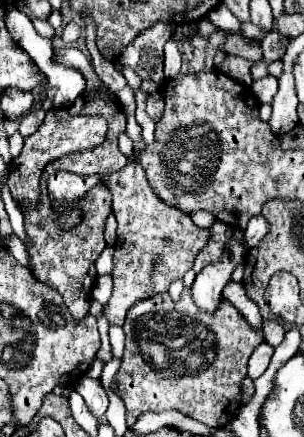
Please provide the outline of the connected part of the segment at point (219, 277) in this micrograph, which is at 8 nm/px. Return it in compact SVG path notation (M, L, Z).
M230 239L224 245L222 257L218 261L208 263L196 275L196 281L192 285L192 295L202 311L214 311L214 307L218 307L222 289L226 287L232 271L236 269L238 263L242 263L242 259L244 259L244 247L236 239Z

